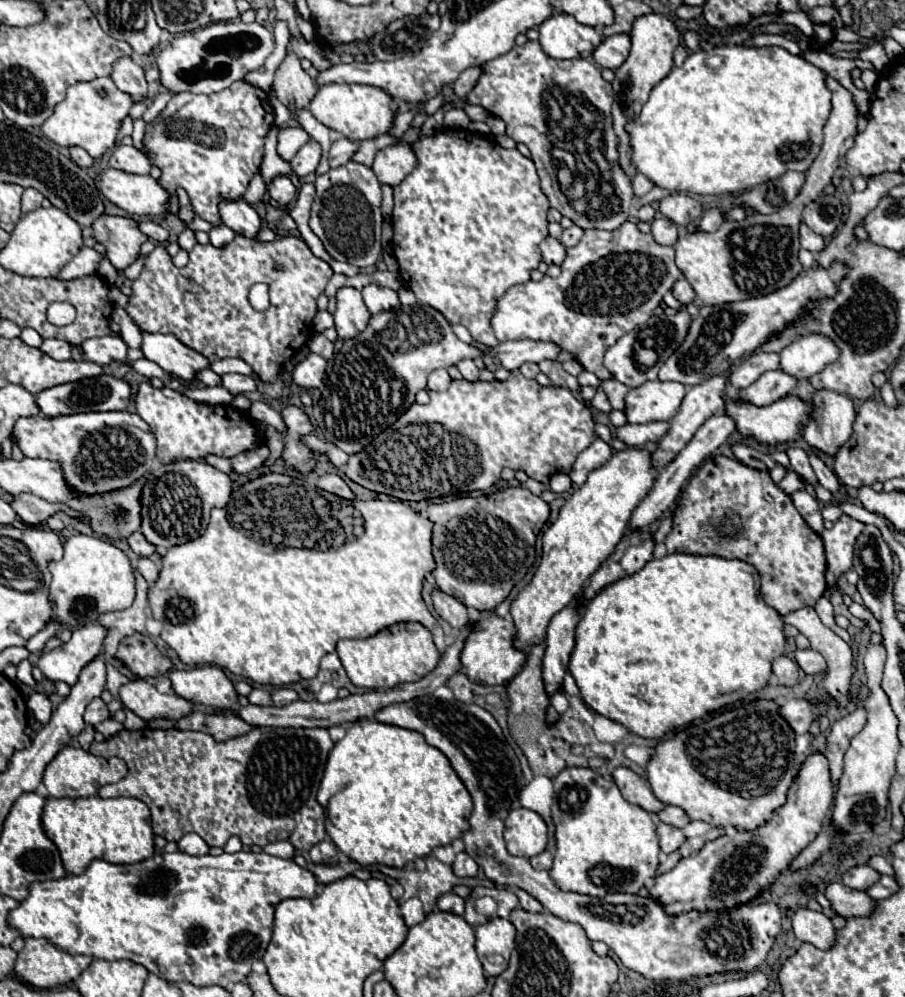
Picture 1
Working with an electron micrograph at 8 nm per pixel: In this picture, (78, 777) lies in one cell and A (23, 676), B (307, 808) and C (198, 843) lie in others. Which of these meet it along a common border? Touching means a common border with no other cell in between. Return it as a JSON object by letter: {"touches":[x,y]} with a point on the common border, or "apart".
{"A":"apart","B":{"touches":[111,757]},"C":"apart"}

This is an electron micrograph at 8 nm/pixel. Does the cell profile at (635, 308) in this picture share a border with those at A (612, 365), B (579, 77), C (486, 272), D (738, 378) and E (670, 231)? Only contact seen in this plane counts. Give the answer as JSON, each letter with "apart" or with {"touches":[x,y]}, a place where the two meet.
{"A":{"touches":[607,349]},"B":{"touches":[607,229]},"C":{"touches":[496,309]},"D":"apart","E":{"touches":[658,242]}}

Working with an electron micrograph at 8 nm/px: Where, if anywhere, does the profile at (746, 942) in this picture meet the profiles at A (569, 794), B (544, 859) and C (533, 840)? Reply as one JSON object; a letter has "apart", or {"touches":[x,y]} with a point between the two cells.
{"A":{"touches":[583,893]},"B":{"touches":[537,868]},"C":{"touches":[504,838]}}

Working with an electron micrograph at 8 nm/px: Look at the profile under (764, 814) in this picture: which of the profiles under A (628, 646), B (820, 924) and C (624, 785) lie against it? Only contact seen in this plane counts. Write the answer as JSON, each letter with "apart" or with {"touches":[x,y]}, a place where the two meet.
{"A":{"touches":[720,710]},"B":"apart","C":{"touches":[652,791]}}

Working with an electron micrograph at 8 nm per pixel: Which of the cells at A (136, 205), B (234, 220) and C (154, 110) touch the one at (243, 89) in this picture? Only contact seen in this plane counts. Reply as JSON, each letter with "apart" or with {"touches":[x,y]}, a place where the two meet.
{"A":{"touches":[168,191]},"B":{"touches":[218,204]},"C":{"touches":[162,110]}}

